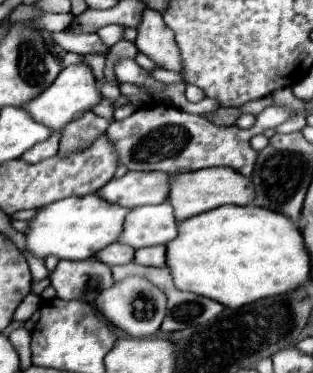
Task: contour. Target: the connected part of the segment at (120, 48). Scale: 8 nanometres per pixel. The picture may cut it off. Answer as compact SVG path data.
M120 40L114 46L110 46L108 50L108 58L106 58L106 68L104 68L104 80L106 82L114 82L114 66L122 60L122 58L136 58L138 48L134 42L130 40Z

